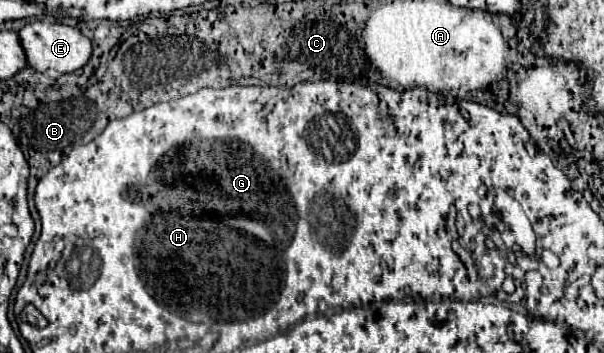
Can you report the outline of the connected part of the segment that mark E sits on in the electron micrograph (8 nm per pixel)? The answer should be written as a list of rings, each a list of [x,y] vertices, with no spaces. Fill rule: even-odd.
[[[34,21],[24,25],[18,31],[20,45],[26,55],[26,63],[44,73],[48,69],[54,69],[58,73],[72,73],[80,67],[84,67],[92,55],[92,43],[88,37],[80,33],[80,29],[70,27],[70,25],[60,25],[60,23],[50,23],[50,21]]]

